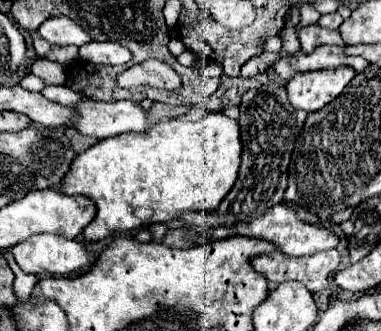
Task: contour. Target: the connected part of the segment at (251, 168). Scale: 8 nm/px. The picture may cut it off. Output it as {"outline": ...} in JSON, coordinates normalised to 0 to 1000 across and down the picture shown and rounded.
{"outline":[[[701,245],[675,269],[654,269],[633,299],[627,335],[638,426],[638,492],[627,511],[627,541],[559,644],[549,650],[528,637],[475,644],[470,662],[491,680],[507,674],[533,686],[612,686],[622,674],[648,674],[654,662],[690,650],[706,625],[738,613],[743,601],[743,577],[753,565],[753,498],[764,480],[774,414],[801,372],[806,335],[764,323],[764,311],[753,305],[748,257],[732,245]]]}

